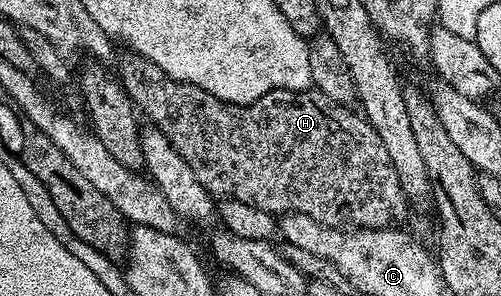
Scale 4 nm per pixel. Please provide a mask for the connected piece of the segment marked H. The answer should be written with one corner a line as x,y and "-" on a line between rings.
126,54
126,57
118,64
116,76
122,83
122,89
133,100
135,109
145,119
147,116
150,119
147,121
153,127
160,129
164,134
164,138
168,138
168,142
172,142
172,146
176,146
176,154
180,154
180,158
184,158
184,162
188,162
188,166
192,166
192,174
196,174
196,178
200,178
200,186
207,188
211,196
215,198
239,200
247,203
248,206
258,207
262,211
273,214
299,212
316,222
327,224
329,228
340,228
343,230
349,228
389,228
391,225
401,225
401,220
406,216
408,198
402,192
400,178
396,178
396,166
392,166
392,158
388,158
388,150
384,150
384,142
380,142
380,134
376,134
376,130
372,130
372,126
366,121
365,116
351,110
345,104
332,102
320,91
292,92
288,89
280,88
272,92
263,92
258,100
229,104
212,94
208,94
208,90
200,90
200,86
186,84
183,80
173,80
171,76
164,74
164,70
160,70
160,66
148,62
137,54

